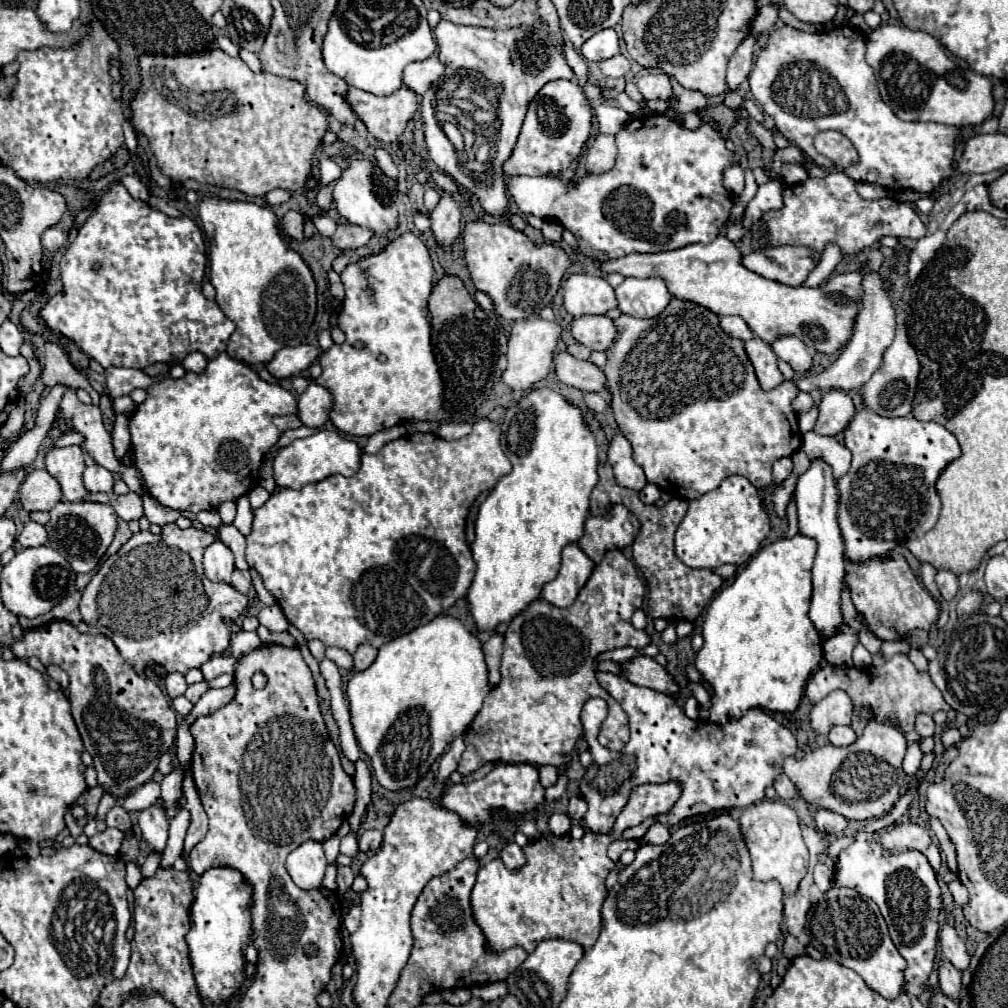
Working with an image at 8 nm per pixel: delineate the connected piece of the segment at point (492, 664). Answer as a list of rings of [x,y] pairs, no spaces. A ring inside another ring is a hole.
[[[493,634],[487,644],[483,644],[483,652],[485,652],[485,664],[489,670],[489,686],[497,686],[497,682],[501,680],[499,674],[499,666],[501,666],[501,654],[503,654],[503,636]]]

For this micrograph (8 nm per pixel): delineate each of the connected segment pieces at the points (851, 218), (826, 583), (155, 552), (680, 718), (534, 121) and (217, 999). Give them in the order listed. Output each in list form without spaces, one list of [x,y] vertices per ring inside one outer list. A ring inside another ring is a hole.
[[[821,132],[815,136],[815,146],[829,150],[827,158],[835,162],[835,168],[825,172],[823,178],[807,178],[803,184],[785,186],[783,208],[769,210],[761,216],[769,246],[803,244],[823,254],[827,246],[835,244],[845,258],[855,258],[865,248],[875,246],[883,236],[913,240],[925,236],[925,224],[909,204],[899,200],[863,200],[857,194],[857,182],[845,172],[845,168],[859,162],[849,138],[841,132]]]
[[[817,458],[817,462],[811,462],[809,470],[799,476],[797,488],[795,488],[795,502],[799,510],[799,532],[817,542],[817,554],[813,562],[813,598],[811,598],[809,618],[821,634],[833,636],[837,626],[843,624],[843,616],[839,610],[839,594],[843,588],[845,558],[843,558],[843,538],[837,524],[839,492],[833,478],[833,470],[829,470],[829,466],[821,462],[821,458]]]
[[[177,524],[163,526],[159,536],[151,532],[137,532],[133,538],[121,546],[121,550],[109,556],[93,580],[83,590],[83,598],[79,604],[83,622],[99,632],[105,634],[115,642],[121,650],[123,658],[141,670],[147,662],[157,662],[165,666],[167,672],[187,672],[189,668],[201,668],[213,654],[223,654],[229,648],[231,628],[227,624],[235,622],[249,600],[245,594],[235,590],[229,584],[215,584],[203,572],[203,550],[215,540],[213,534],[207,530],[195,530],[193,526],[181,530]]]
[[[597,672],[597,680],[601,688],[605,688],[625,710],[631,740],[621,752],[611,752],[595,742],[595,734],[583,732],[589,752],[593,752],[593,762],[581,780],[581,796],[589,806],[583,824],[591,832],[609,834],[617,816],[625,808],[629,794],[639,784],[681,780],[683,794],[665,816],[648,818],[639,824],[639,828],[627,828],[623,832],[623,840],[641,840],[647,828],[655,822],[669,828],[685,818],[707,814],[711,810],[747,808],[765,798],[765,790],[773,784],[775,776],[783,772],[783,760],[797,750],[795,736],[757,708],[723,728],[709,720],[689,720],[669,694],[635,686],[617,674]]]
[[[553,80],[545,84],[529,104],[515,150],[503,164],[505,176],[557,176],[565,172],[591,134],[591,118],[591,106],[577,82]]]
[[[211,868],[201,876],[199,888],[195,890],[195,900],[191,904],[191,930],[187,932],[185,940],[189,944],[191,952],[191,966],[193,976],[197,982],[197,992],[201,994],[201,1000],[223,1004],[233,994],[239,992],[239,988],[245,982],[245,948],[251,942],[251,886],[245,882],[241,872],[235,868]]]

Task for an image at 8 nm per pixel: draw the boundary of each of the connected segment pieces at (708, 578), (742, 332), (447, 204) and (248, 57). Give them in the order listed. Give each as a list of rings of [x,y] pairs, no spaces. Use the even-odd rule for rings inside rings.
[[[601,462],[599,464],[599,482],[591,494],[589,514],[603,516],[613,508],[613,504],[623,504],[641,522],[641,532],[635,538],[631,548],[633,548],[633,562],[637,564],[637,568],[643,572],[643,576],[647,580],[649,614],[653,618],[669,618],[673,622],[693,622],[703,612],[703,608],[711,602],[713,594],[727,584],[727,580],[721,578],[719,574],[715,574],[713,570],[689,568],[675,556],[673,536],[675,536],[679,522],[683,520],[683,510],[685,510],[687,500],[671,498],[663,508],[659,508],[655,504],[643,504],[635,490],[629,490],[629,488],[623,488],[617,484],[609,462]]]
[[[719,316],[719,326],[731,336],[731,338],[739,338],[739,340],[749,340],[753,338],[749,326],[745,324],[745,320],[741,316]]]
[[[441,198],[441,202],[429,214],[429,218],[435,242],[449,252],[461,232],[461,210],[457,202],[453,198]]]
[[[239,50],[239,56],[241,56],[241,60],[253,70],[253,72],[259,72],[261,70],[261,62],[259,62],[259,58],[257,58],[257,54],[253,54],[253,52],[249,52],[249,50]]]

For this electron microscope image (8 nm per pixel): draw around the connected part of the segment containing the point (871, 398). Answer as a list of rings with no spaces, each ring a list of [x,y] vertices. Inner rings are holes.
[[[905,328],[897,332],[893,344],[883,354],[881,366],[873,372],[871,380],[861,388],[861,398],[867,408],[871,408],[875,414],[881,416],[909,416],[911,414],[911,400],[917,386],[917,374],[919,374],[919,360],[915,348],[909,344]]]

